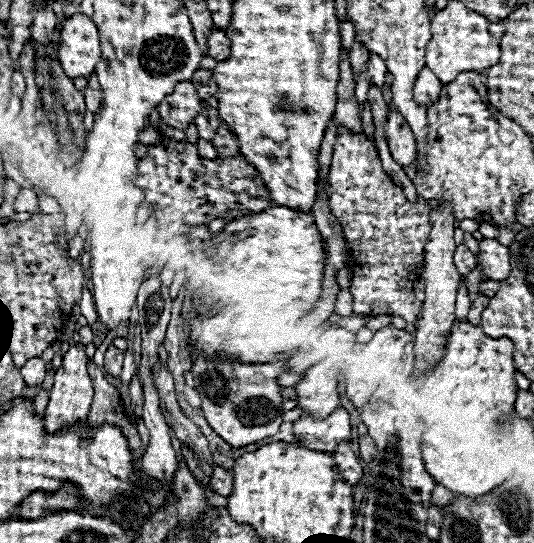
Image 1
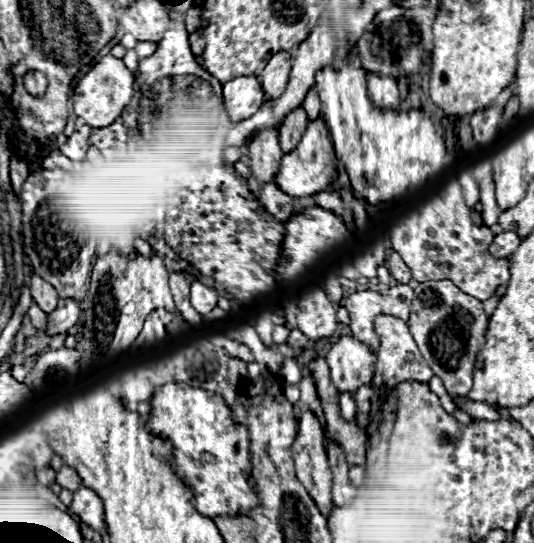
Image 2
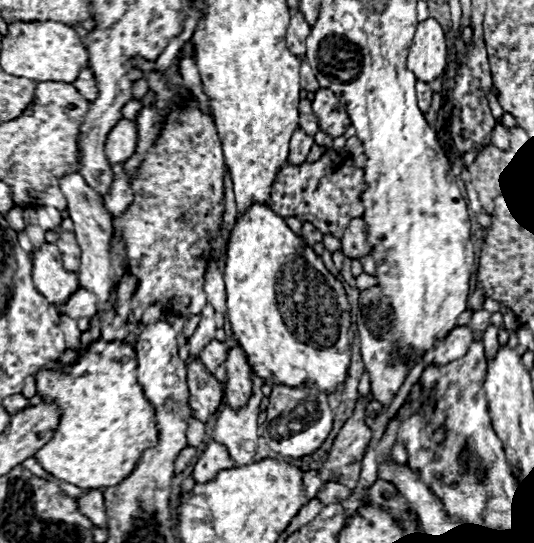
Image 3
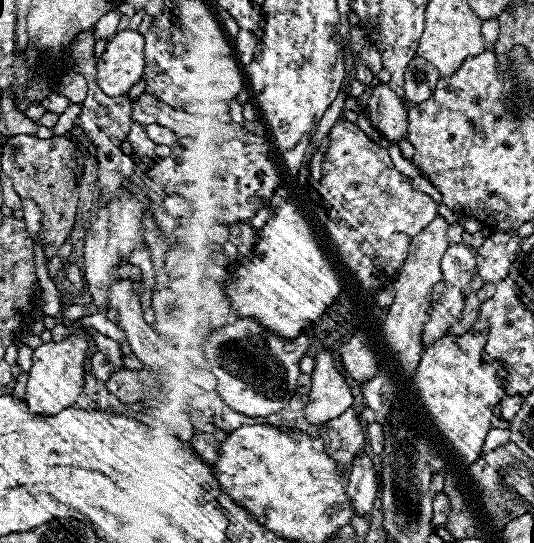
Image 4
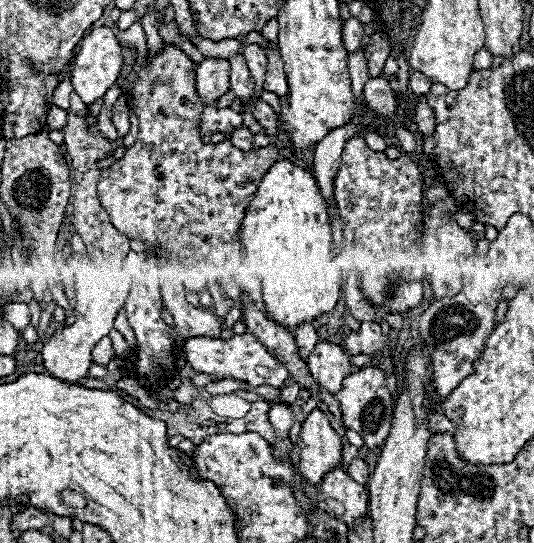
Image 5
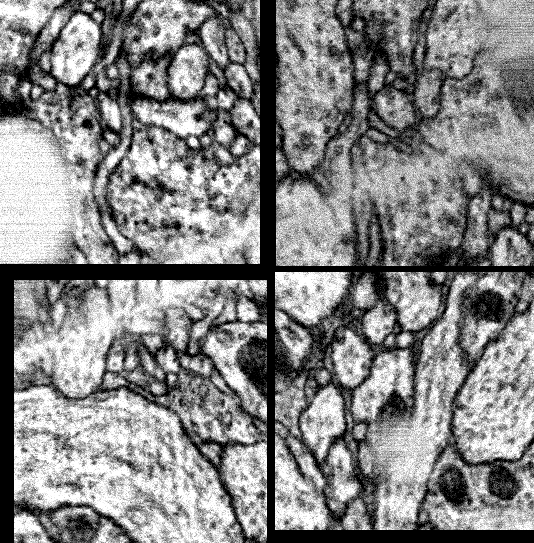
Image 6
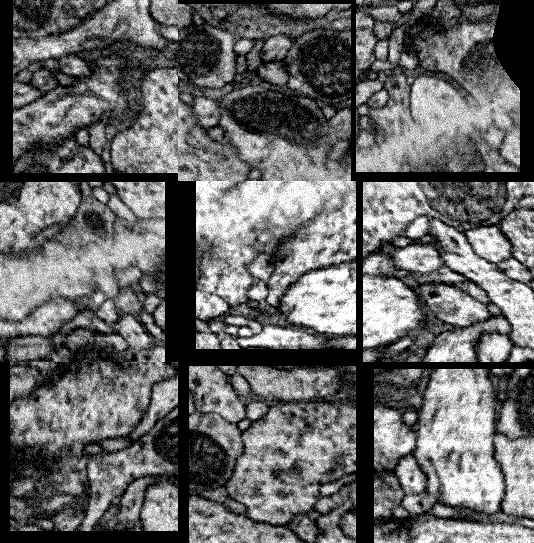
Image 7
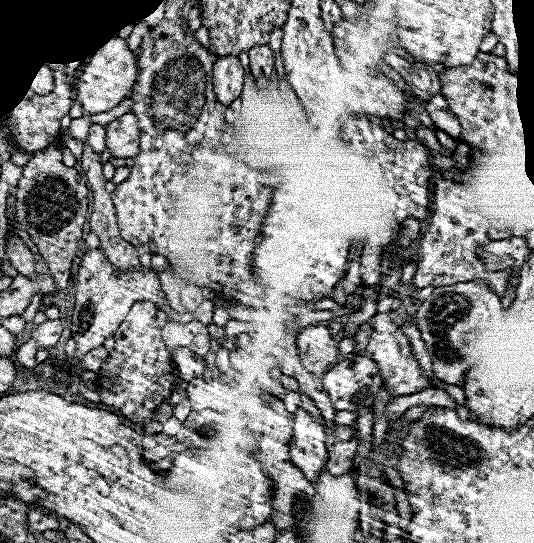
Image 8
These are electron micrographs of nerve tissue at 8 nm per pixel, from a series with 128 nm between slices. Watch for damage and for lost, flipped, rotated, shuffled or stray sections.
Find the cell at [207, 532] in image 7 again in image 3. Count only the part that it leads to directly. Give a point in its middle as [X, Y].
[105, 428]

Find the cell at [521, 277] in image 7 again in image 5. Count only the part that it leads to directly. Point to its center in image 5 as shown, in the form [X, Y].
[255, 56]

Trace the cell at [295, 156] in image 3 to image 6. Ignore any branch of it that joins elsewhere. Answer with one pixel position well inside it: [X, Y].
[245, 121]

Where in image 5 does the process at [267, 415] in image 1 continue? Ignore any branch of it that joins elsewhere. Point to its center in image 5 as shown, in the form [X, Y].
[244, 357]

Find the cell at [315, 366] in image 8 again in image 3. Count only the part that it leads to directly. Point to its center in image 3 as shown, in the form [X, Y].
[205, 392]

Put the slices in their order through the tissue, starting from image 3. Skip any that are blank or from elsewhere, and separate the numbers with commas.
3, 1, 4, 6, 5, 8, 2, 7

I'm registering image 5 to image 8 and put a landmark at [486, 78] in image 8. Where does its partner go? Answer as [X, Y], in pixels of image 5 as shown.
[478, 100]

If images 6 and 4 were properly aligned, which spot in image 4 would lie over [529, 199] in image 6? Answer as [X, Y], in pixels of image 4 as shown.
[491, 215]

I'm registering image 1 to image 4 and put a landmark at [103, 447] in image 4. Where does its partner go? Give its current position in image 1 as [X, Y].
[119, 449]

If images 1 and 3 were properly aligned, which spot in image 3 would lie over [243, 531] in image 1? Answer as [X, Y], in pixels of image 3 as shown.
[303, 530]

